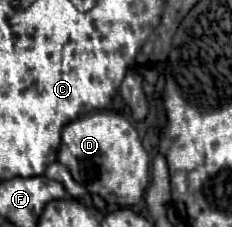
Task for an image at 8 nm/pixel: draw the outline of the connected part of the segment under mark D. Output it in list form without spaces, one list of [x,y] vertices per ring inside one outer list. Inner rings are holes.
[[[112,110],[96,111],[66,125],[58,161],[68,167],[72,179],[82,183],[90,193],[120,207],[136,205],[150,181],[150,159],[138,131],[126,116]]]

